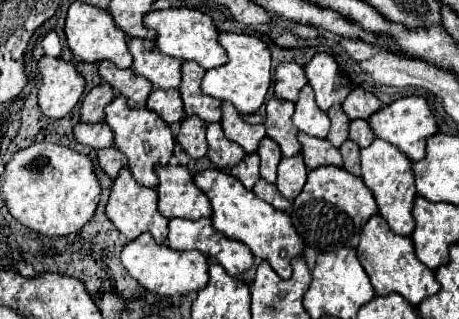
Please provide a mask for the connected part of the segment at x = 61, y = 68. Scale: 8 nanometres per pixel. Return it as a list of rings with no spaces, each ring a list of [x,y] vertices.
[[[42,57],[38,61],[38,73],[40,113],[50,119],[62,119],[74,109],[84,91],[82,75],[74,69],[72,63],[52,57]]]

